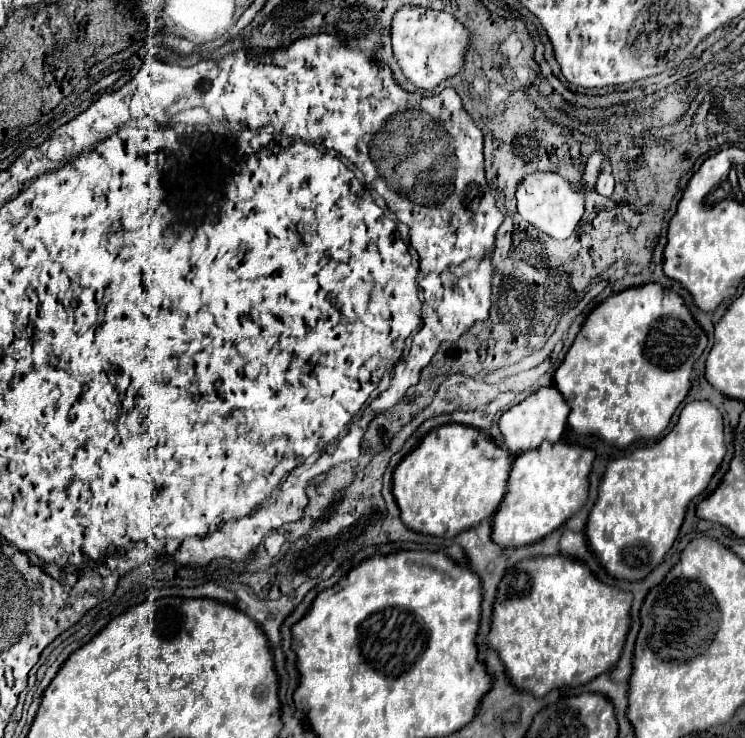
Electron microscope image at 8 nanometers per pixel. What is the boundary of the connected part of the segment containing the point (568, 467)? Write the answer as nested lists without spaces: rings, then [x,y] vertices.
[[[565,442],[543,444],[517,456],[509,474],[507,494],[493,516],[491,540],[503,548],[525,546],[543,540],[547,534],[557,530],[585,504],[589,492],[587,476],[591,472],[593,458],[593,450]]]

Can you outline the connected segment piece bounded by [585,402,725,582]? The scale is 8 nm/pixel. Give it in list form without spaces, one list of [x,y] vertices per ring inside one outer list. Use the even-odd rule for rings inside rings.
[[[689,402],[683,406],[679,414],[679,422],[659,442],[647,448],[639,448],[629,456],[615,458],[607,464],[607,470],[599,484],[597,500],[587,518],[585,538],[591,550],[601,560],[603,568],[613,578],[637,582],[643,580],[651,570],[655,570],[655,566],[661,564],[663,556],[669,552],[669,548],[677,538],[681,522],[685,518],[687,504],[709,486],[709,480],[715,474],[717,466],[721,464],[723,456],[725,456],[725,444],[723,444],[721,414],[709,402]]]

